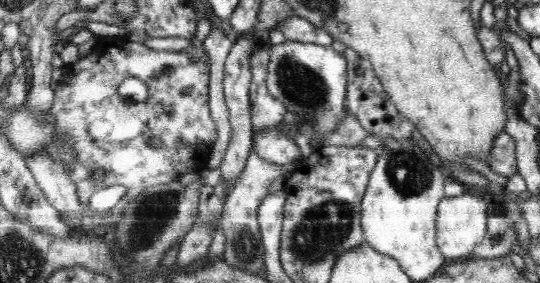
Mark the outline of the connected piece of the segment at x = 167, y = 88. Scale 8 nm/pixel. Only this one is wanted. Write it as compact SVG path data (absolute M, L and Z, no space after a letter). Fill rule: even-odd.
M106 36L104 40L127 54L117 54L117 50L111 50L109 54L89 53L85 58L70 64L56 78L57 86L50 110L55 117L55 141L61 141L63 137L71 137L73 141L71 152L75 153L75 158L64 168L77 184L79 201L88 204L93 192L99 188L107 188L115 184L126 188L125 196L121 198L117 206L106 213L106 216L92 214L93 224L99 228L109 224L110 220L121 219L123 208L133 198L137 198L145 188L178 181L180 175L187 172L202 173L207 169L210 151L217 140L217 123L211 116L208 103L210 58L203 49L193 44L179 51L151 49L151 52L147 52L150 48L144 43L129 41L128 36L116 38ZM162 68L169 68L172 73L163 74ZM130 76L135 76L147 83L149 96L143 102L126 104L117 94L118 84ZM151 138L159 140L156 147L149 143ZM97 168L104 170L102 179L93 177L93 170Z

